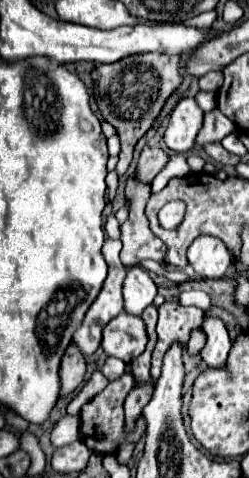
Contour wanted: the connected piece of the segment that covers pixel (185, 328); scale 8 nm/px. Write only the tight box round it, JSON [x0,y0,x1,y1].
[152,303,204,381]

